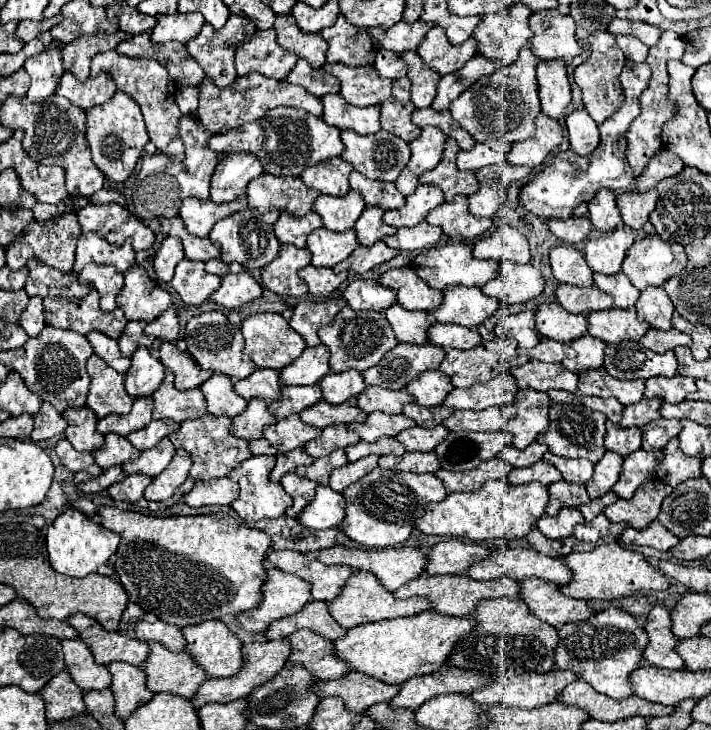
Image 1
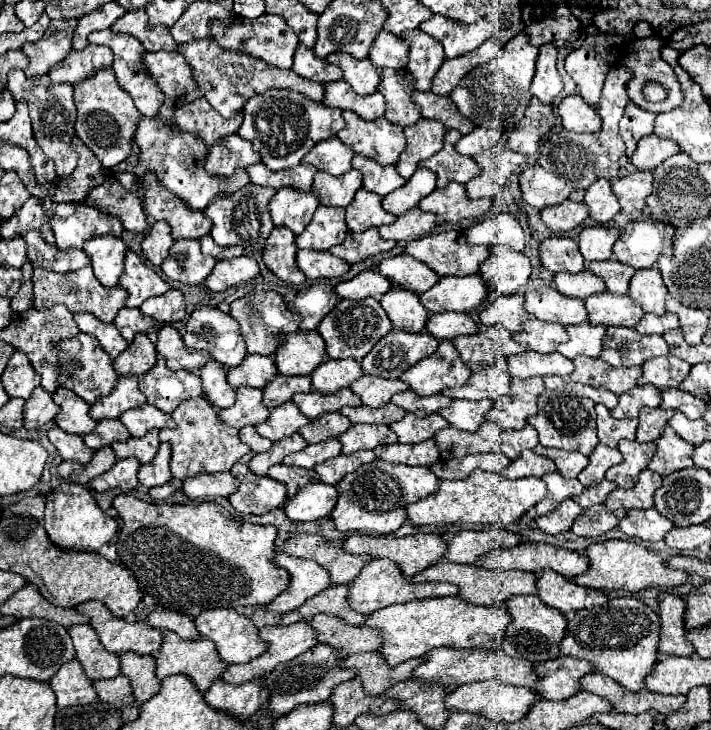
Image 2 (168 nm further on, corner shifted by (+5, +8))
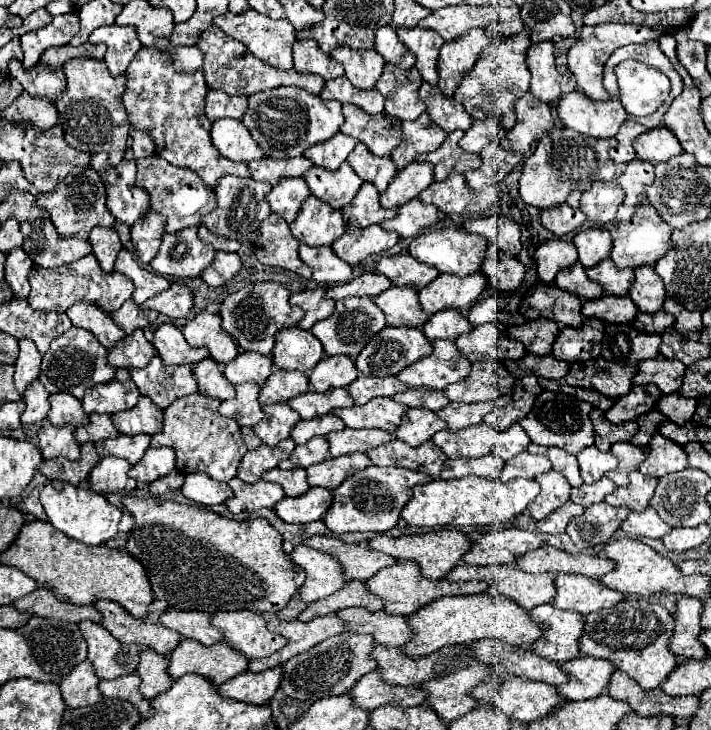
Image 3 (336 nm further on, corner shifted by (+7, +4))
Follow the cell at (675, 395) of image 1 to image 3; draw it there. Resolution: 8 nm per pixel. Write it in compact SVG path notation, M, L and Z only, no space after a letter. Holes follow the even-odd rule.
M661 354L653 360L641 360L633 384L655 384L663 394L677 392L685 366L679 360L667 360Z

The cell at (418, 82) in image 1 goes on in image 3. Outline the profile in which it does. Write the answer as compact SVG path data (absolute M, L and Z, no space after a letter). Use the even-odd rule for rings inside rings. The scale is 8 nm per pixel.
M395 28L399 40L409 48L409 52L415 54L417 62L415 68L421 72L423 82L435 86L437 84L437 56L443 46L443 38L435 30L423 30L423 28Z

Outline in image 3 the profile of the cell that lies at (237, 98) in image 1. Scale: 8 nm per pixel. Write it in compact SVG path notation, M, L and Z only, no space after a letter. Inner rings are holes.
M209 26L197 40L195 44L205 58L203 64L203 74L205 74L205 82L211 90L223 90L229 96L251 96L263 90L271 90L277 86L297 86L297 88L305 88L307 92L311 92L313 96L319 96L323 92L325 80L321 76L313 76L313 74L299 74L295 70L277 70L265 62L261 62L259 58L255 58L251 52L247 52L247 48L239 42L235 42L233 38L225 36L217 26Z

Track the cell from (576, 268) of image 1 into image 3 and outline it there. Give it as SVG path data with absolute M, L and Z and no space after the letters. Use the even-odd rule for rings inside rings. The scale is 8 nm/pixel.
M545 240L537 246L533 260L537 276L545 284L551 284L559 270L569 268L571 264L577 262L577 250L575 244L567 240Z

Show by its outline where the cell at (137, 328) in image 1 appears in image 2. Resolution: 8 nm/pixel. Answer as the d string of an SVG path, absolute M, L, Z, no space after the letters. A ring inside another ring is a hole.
M121 308L119 314L115 316L115 326L121 332L121 336L131 342L135 334L139 332L147 332L149 328L155 326L155 320L149 316L141 316L139 308Z

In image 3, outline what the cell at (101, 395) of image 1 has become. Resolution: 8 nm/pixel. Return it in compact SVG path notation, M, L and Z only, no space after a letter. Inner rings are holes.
M71 328L67 334L59 336L51 342L47 354L43 356L39 380L47 392L67 392L75 398L83 398L85 390L93 388L95 384L105 384L115 378L115 368L107 364L107 350L97 342L97 338L83 328Z

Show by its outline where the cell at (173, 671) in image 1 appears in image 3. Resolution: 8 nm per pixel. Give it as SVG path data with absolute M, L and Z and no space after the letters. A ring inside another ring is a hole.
M181 638L177 648L169 654L169 676L181 678L183 674L199 674L207 678L215 688L225 680L247 670L249 660L235 652L225 642L213 646L201 646L197 640Z

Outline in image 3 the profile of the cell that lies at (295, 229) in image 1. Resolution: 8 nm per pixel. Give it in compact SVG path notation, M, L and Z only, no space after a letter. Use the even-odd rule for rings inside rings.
M283 178L267 196L267 202L271 206L273 214L279 214L287 220L287 224L295 222L299 216L299 208L303 206L303 200L311 196L311 190L307 188L307 182L303 178Z

